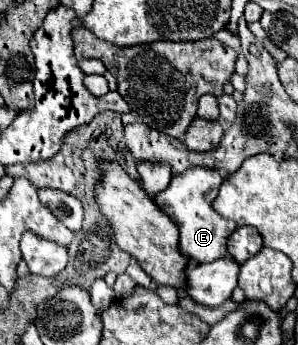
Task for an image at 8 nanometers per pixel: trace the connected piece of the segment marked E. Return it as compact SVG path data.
M193 166L183 174L173 176L167 190L159 192L155 198L157 206L179 226L181 252L187 258L197 260L199 264L223 258L227 254L227 238L237 228L235 222L223 218L213 210L213 200L219 194L221 182L223 182L223 174L219 174L219 170L203 170L201 166Z

